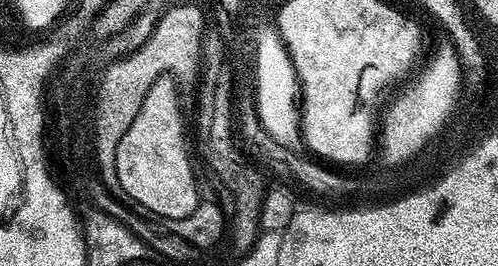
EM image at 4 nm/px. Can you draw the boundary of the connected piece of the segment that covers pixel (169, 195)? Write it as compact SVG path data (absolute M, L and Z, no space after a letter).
M167 86L150 90L115 153L117 180L123 194L164 220L189 216L201 200L195 170L187 155L187 138L182 134L183 114L179 111L179 102L181 96Z

